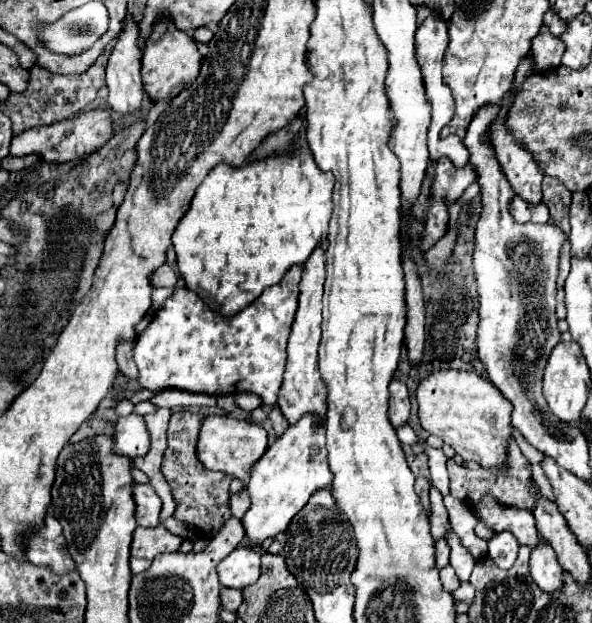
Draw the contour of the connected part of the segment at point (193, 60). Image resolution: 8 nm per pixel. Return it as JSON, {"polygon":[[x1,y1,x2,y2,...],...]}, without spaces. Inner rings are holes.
{"polygon":[[158,17,150,37,146,39,144,55,142,55,144,91,152,101,164,101,164,99,176,97,198,77,200,61,202,61,202,55,198,53,198,47,192,35,182,33,178,27,174,27,174,21,170,21,170,17]]}

